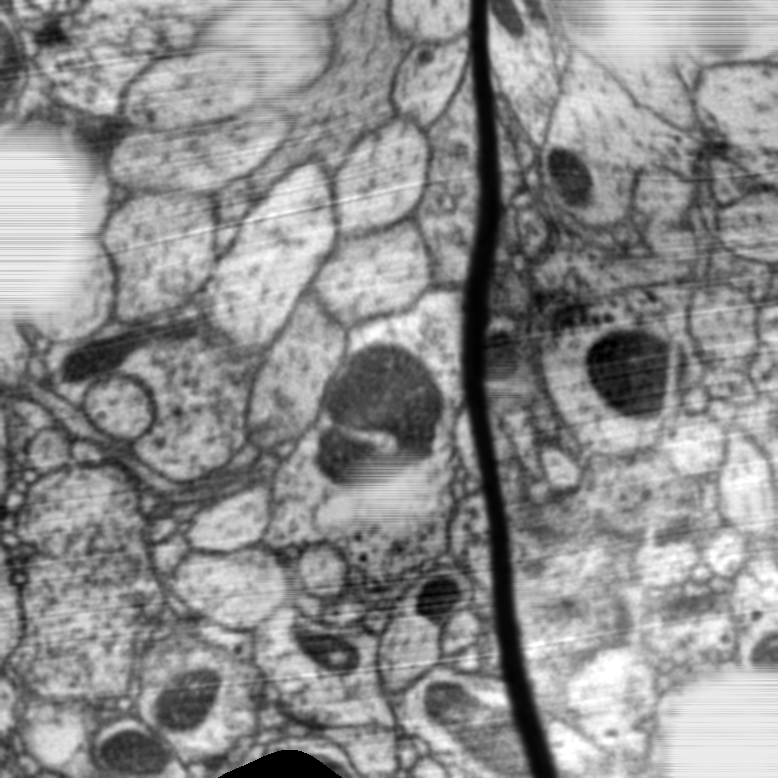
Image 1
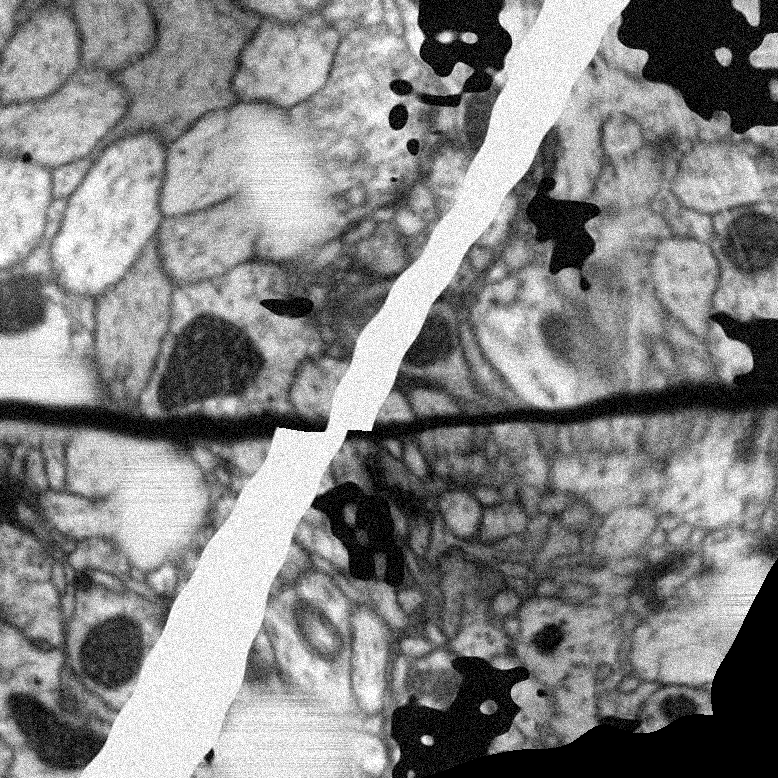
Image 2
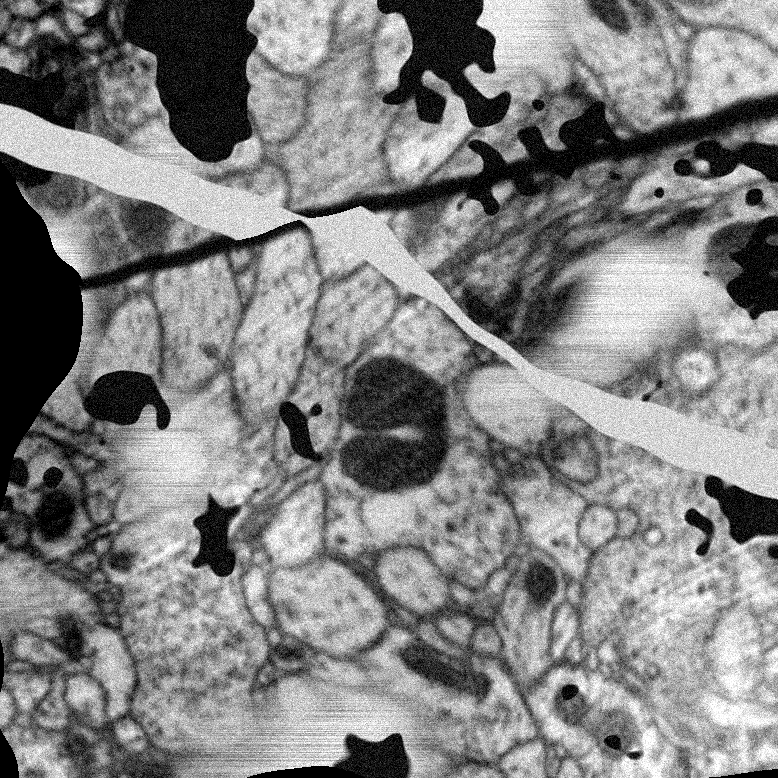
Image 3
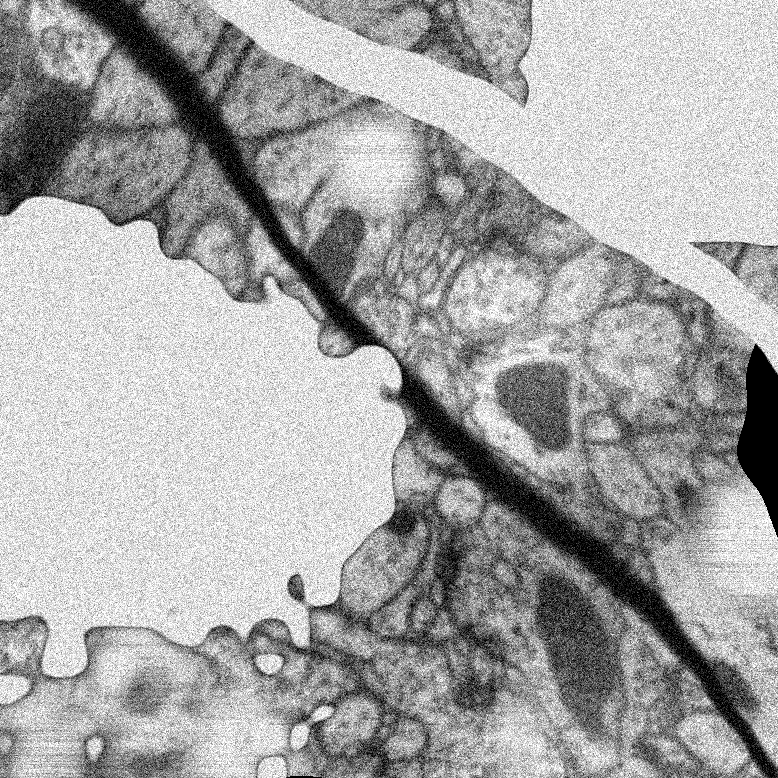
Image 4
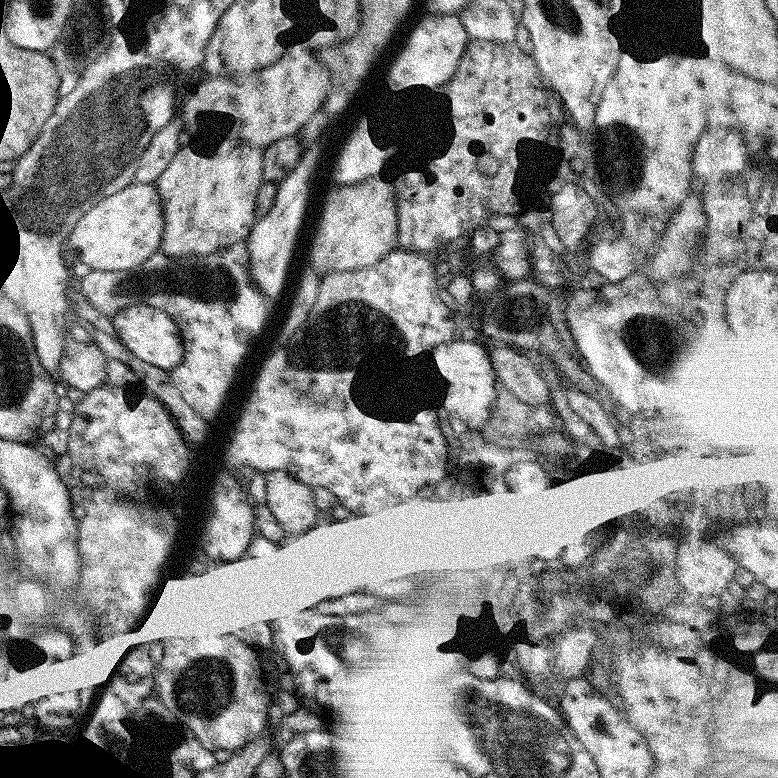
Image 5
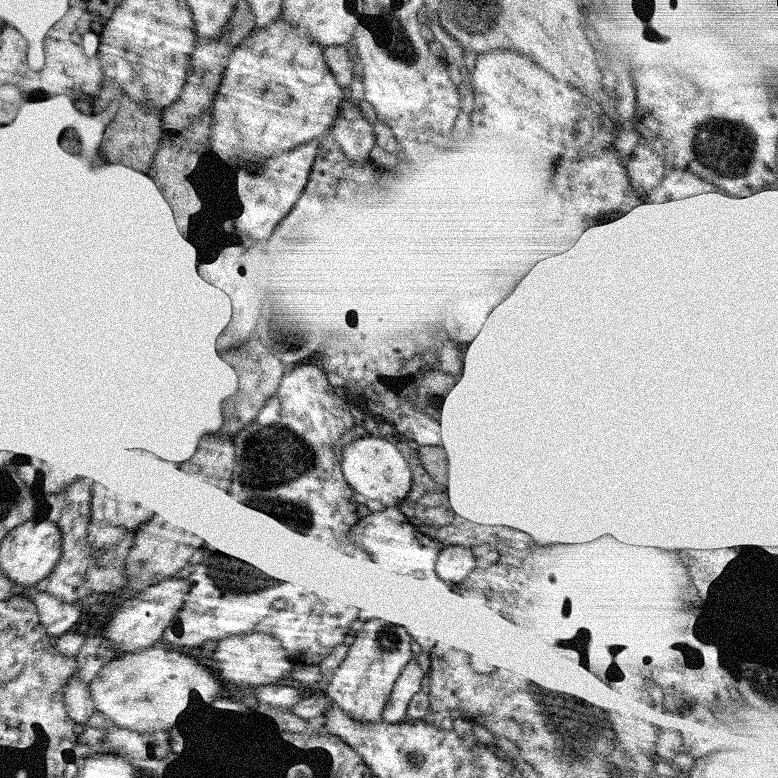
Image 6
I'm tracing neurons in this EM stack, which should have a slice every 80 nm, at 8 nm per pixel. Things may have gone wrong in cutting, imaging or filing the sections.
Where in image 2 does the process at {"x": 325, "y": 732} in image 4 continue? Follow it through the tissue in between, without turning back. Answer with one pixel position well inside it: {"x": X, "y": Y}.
{"x": 372, "y": 754}

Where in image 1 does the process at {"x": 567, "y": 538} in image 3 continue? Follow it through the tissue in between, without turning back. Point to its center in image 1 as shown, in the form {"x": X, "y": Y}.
{"x": 481, "y": 534}

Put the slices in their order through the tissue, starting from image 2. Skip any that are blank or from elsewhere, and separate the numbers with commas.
2, 5, 1, 3, 6, 4

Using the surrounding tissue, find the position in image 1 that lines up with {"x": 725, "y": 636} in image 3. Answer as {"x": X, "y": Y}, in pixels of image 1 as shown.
{"x": 607, "y": 677}

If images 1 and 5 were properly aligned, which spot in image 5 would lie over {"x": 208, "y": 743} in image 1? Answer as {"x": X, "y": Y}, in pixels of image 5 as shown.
{"x": 231, "y": 729}

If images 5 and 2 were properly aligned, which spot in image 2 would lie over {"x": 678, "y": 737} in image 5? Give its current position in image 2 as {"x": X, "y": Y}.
{"x": 588, "y": 676}

